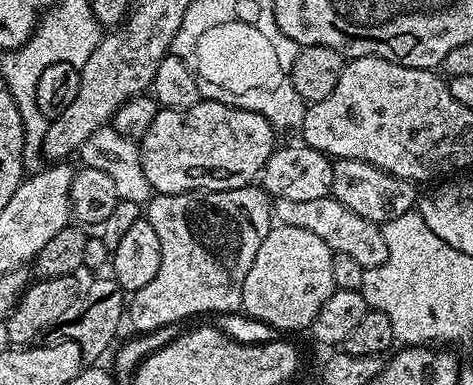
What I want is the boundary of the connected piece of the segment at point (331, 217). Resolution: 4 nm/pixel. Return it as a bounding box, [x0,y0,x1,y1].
[273,195,389,269]

